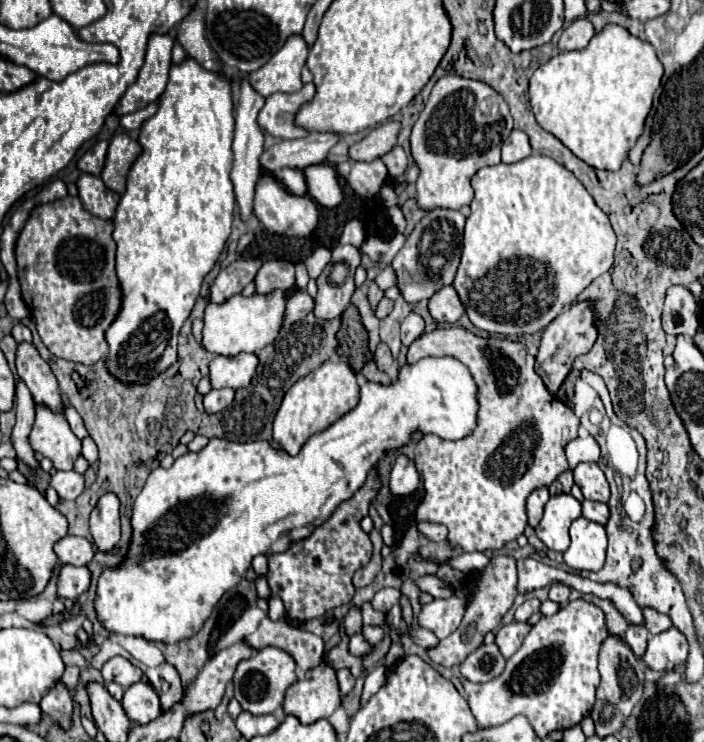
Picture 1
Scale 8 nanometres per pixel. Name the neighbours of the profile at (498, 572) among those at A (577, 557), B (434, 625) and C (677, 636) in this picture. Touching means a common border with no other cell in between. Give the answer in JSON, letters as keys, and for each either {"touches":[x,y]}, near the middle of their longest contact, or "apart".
{"A":"apart","B":{"touches":[458,624]},"C":"apart"}

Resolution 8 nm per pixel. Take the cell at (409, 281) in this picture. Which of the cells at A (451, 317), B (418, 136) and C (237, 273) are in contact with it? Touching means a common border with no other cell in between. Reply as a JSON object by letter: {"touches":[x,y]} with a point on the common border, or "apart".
{"A":{"touches":[439,289]},"B":{"touches":[444,207]},"C":"apart"}

